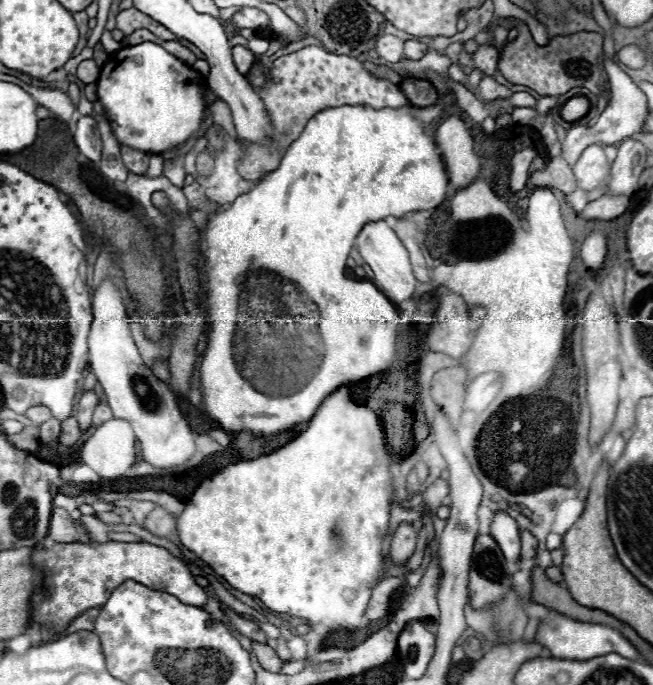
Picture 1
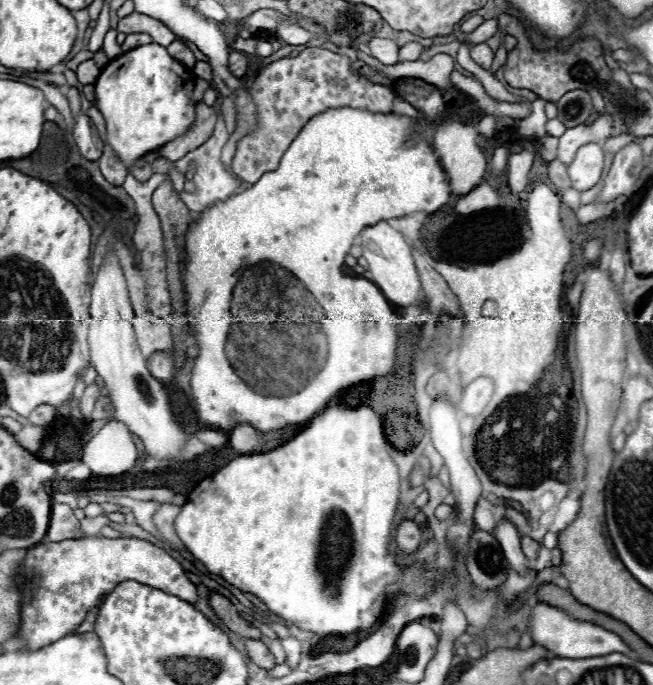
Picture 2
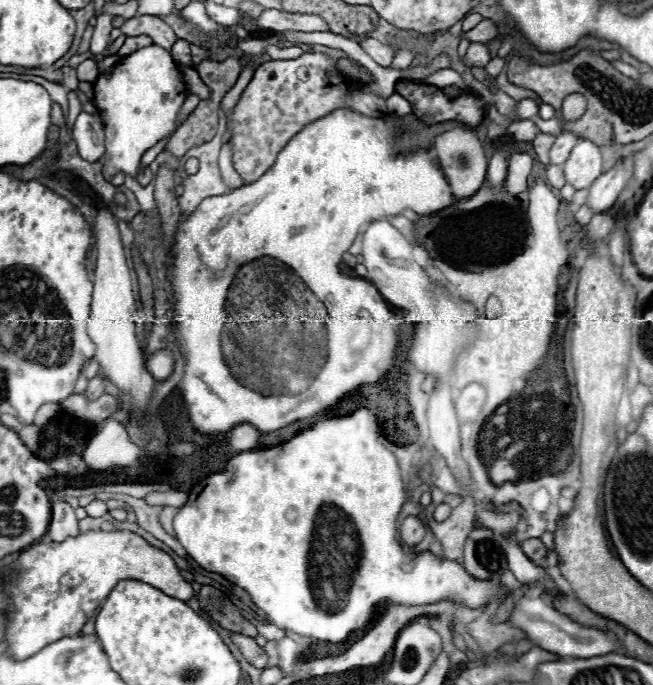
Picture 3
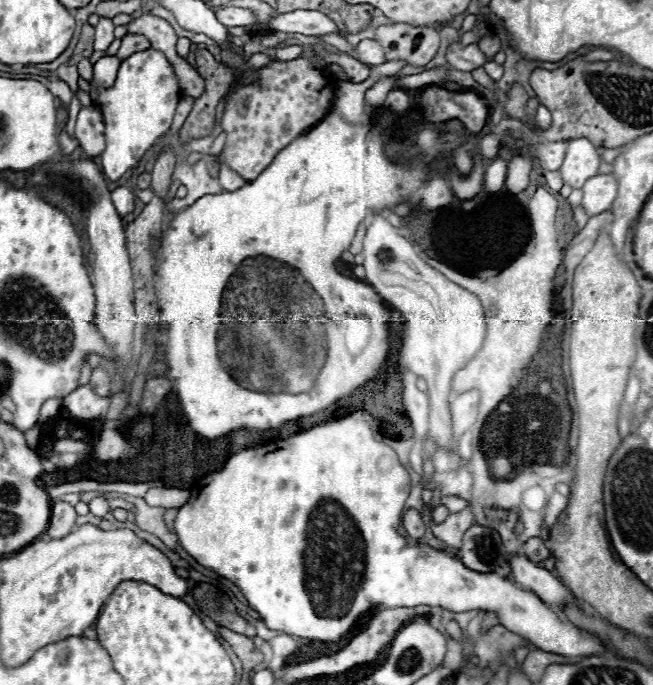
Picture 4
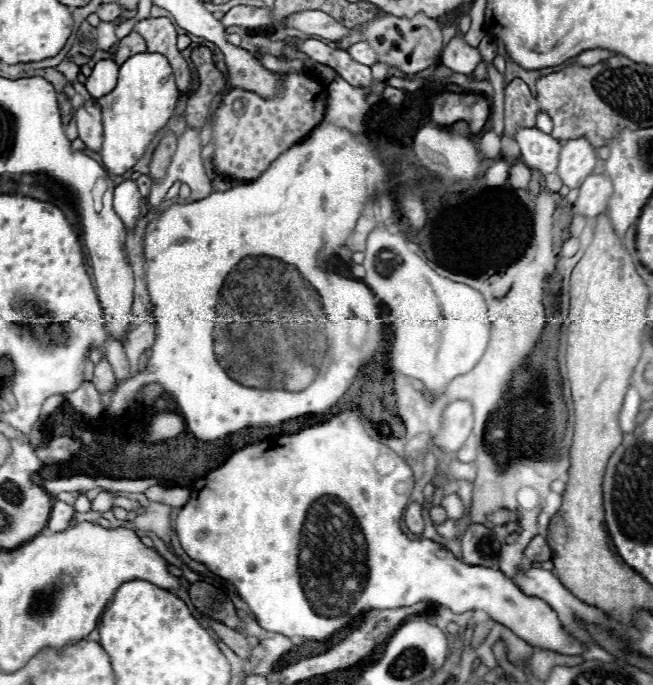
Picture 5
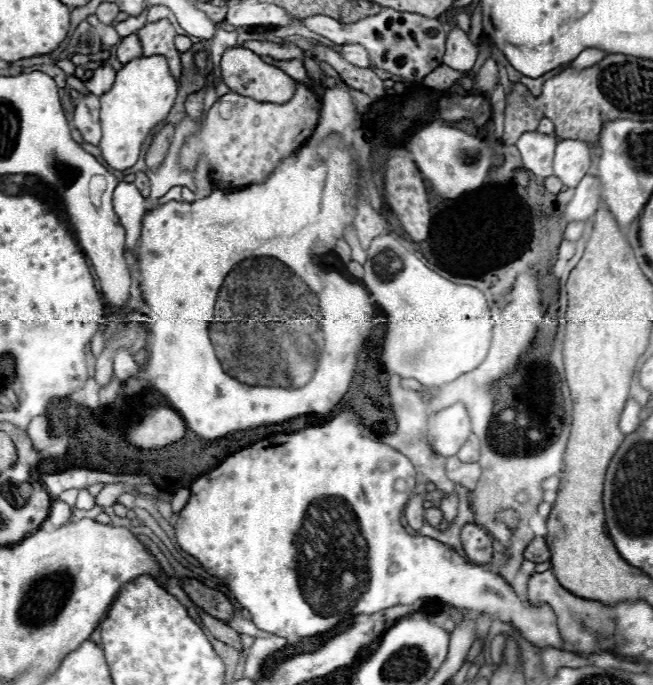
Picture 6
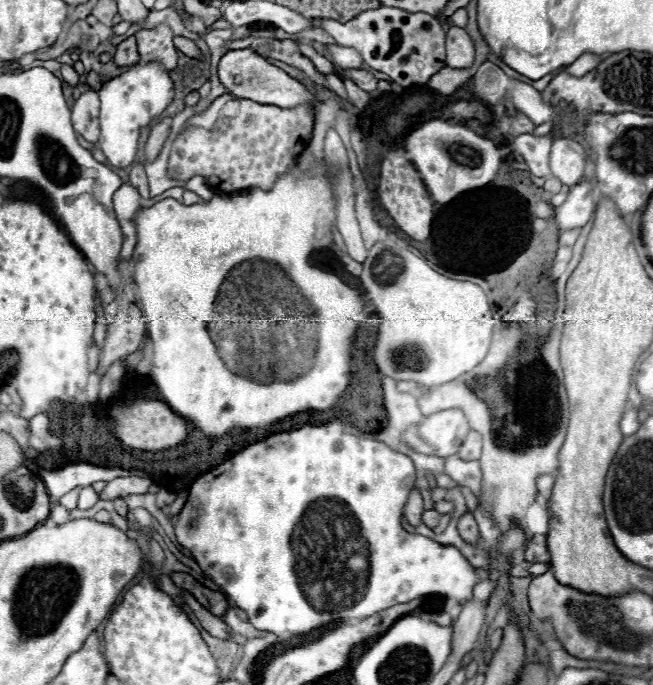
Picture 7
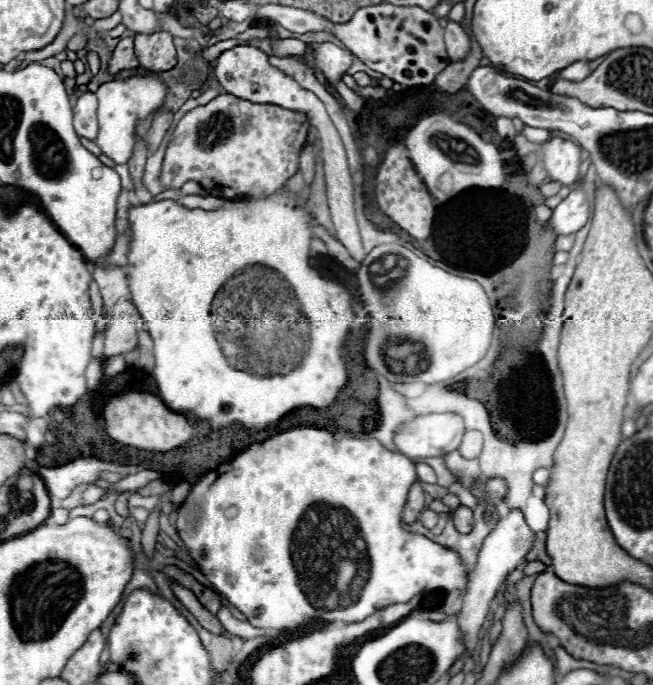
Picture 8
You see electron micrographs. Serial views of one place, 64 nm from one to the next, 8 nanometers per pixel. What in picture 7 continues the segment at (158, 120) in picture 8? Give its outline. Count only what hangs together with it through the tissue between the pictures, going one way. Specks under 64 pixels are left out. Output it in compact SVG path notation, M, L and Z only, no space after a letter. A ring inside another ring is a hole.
M162 118L160 122L156 122L152 126L148 142L146 142L146 160L148 162L152 162L160 154L160 148L170 134L170 124L172 124L172 118Z

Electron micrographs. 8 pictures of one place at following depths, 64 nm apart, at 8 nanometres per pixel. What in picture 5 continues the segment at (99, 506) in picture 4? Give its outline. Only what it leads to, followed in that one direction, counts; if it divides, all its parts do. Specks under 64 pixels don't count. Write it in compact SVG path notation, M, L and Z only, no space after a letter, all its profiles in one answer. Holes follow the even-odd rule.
M102 490L102 492L92 500L92 510L96 510L96 512L106 512L106 510L112 508L112 500L114 500L114 492Z

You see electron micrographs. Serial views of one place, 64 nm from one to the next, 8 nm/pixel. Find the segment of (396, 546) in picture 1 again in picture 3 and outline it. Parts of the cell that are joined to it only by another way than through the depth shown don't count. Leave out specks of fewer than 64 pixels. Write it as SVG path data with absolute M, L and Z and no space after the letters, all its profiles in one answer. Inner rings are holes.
M406 516L406 520L402 522L400 526L400 532L402 532L402 542L408 544L408 546L416 546L424 534L426 534L426 528L424 524L420 522L418 516Z

